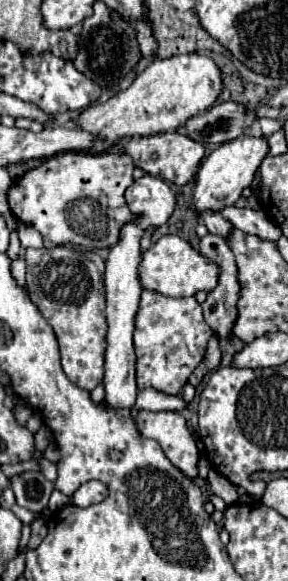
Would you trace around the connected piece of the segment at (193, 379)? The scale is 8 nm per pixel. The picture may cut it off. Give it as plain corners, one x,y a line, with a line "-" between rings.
213,334
213,336
211,336
211,340
209,340
209,348
207,348
207,354
205,354
203,362
201,362
201,364
193,370
193,374
189,376
189,384
197,386
197,384
203,380
203,376
205,376
207,372
211,372
211,370
215,370
215,368
219,366
219,362
221,362
219,340
217,340
217,336

